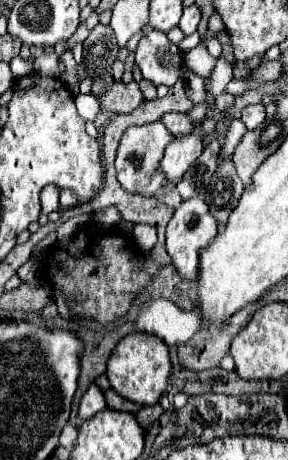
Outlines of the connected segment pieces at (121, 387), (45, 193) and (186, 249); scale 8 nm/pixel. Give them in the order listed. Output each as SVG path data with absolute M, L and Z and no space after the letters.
M132 332L132 334L126 334L116 344L116 348L108 360L106 376L110 380L110 386L122 398L132 400L140 406L152 406L164 394L168 378L170 378L170 370L172 370L172 364L170 364L170 354L168 354L166 344L154 334Z
M46 186L44 190L41 191L40 201L41 201L41 212L43 214L50 214L54 210L58 210L58 196L60 196L60 190L56 186Z
M200 198L182 200L178 204L172 220L166 226L166 250L174 260L174 268L192 282L198 276L198 250L202 246L208 246L208 242L212 242L212 238L218 234L216 226L218 224L216 224L214 216L210 214L210 206Z

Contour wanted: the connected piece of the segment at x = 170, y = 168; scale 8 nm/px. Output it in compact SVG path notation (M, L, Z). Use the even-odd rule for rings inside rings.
M200 132L178 136L174 142L170 142L170 146L166 146L164 156L160 160L160 170L166 182L178 184L184 172L194 164L198 154L202 154L204 146L206 144Z

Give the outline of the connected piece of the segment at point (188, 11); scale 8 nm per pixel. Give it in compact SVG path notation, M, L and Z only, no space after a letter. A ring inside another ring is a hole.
M192 4L192 6L188 6L188 8L184 8L184 14L182 14L182 18L180 18L180 30L184 32L184 36L190 36L192 32L196 32L196 28L198 28L198 24L200 24L200 8L196 6L196 4Z

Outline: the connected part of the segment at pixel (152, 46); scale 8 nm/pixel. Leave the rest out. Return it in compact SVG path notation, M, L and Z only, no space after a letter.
M148 32L136 48L136 64L146 80L154 86L174 86L182 76L182 54L176 44L172 44L164 32Z

